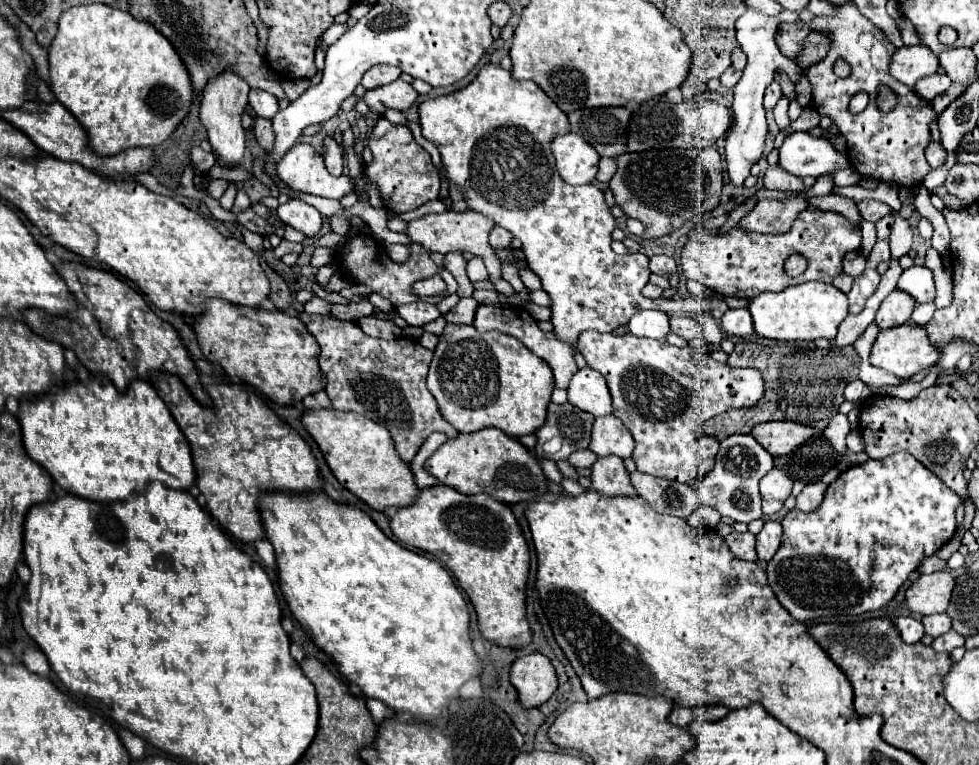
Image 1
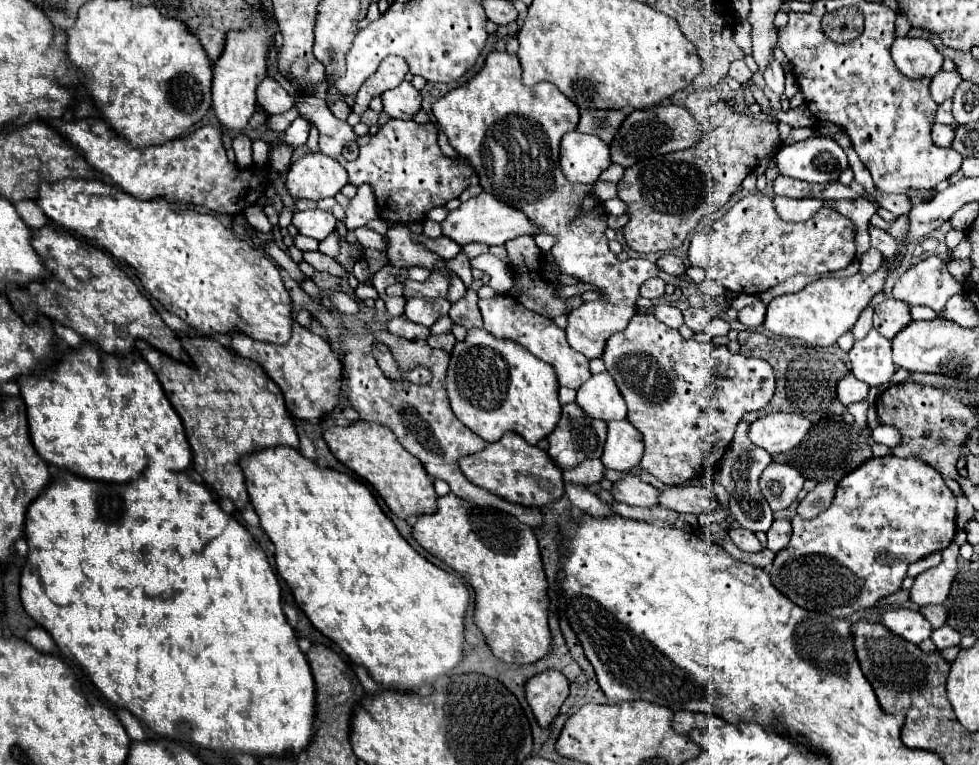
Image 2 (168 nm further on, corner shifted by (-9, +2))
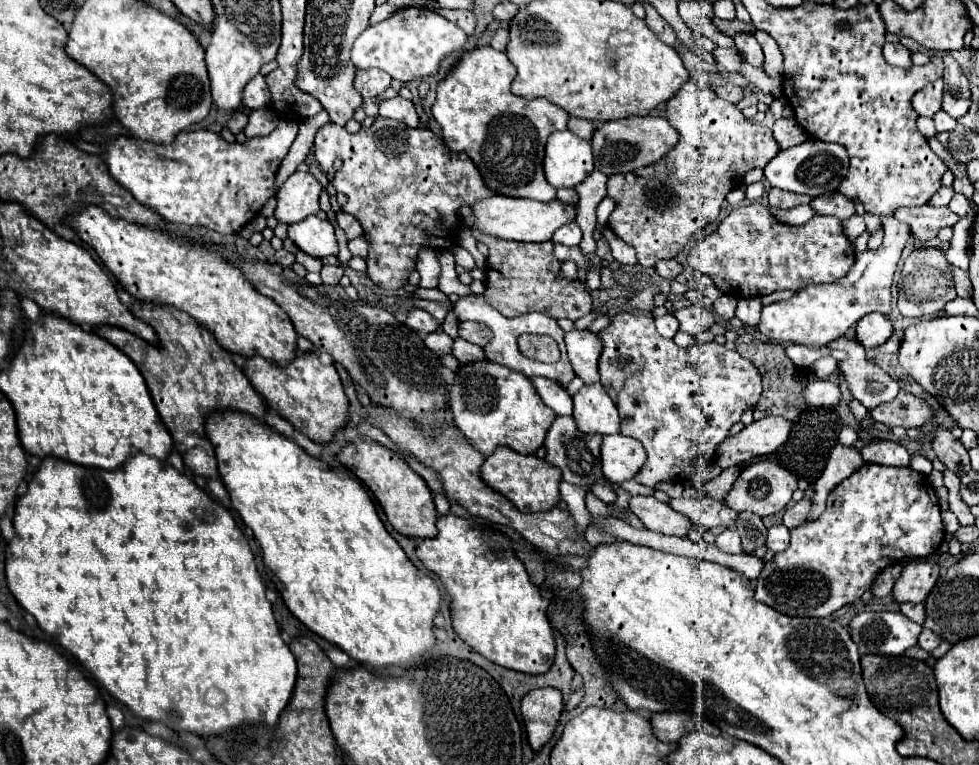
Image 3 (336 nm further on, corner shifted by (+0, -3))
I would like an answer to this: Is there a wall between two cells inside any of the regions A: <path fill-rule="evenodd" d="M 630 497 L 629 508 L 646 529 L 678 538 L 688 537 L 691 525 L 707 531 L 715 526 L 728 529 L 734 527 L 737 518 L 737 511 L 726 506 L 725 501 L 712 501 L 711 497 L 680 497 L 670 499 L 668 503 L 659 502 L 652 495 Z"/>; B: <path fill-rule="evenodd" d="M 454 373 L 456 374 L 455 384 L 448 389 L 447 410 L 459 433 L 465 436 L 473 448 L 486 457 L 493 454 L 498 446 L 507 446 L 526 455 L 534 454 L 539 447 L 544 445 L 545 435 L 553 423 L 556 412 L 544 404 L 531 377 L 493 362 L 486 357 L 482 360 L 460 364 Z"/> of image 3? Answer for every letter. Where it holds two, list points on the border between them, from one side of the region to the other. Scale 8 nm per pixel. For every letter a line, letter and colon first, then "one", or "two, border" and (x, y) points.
A: two, border (668, 502), (680, 513), (692, 524)
B: one

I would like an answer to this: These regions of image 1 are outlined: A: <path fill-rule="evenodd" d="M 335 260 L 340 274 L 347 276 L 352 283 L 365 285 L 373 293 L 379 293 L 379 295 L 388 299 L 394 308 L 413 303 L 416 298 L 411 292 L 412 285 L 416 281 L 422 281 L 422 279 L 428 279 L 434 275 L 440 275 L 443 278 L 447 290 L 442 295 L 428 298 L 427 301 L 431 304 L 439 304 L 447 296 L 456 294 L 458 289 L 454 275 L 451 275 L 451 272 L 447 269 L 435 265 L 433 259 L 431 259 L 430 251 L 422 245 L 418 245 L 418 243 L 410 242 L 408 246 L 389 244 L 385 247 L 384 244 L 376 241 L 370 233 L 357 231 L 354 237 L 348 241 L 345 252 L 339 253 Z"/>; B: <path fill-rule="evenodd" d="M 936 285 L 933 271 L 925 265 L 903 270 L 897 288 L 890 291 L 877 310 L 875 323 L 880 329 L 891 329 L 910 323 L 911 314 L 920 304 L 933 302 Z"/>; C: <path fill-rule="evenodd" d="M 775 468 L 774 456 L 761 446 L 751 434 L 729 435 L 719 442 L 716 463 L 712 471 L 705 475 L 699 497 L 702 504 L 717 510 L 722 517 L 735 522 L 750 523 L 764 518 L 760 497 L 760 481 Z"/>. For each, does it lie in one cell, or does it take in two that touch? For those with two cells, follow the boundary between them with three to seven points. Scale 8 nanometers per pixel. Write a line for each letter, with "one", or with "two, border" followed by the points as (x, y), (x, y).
A: two, border (408, 246), (407, 257), (402, 261), (392, 258), (385, 251), (385, 247)
B: two, border (897, 288), (904, 290), (918, 305)
C: one

